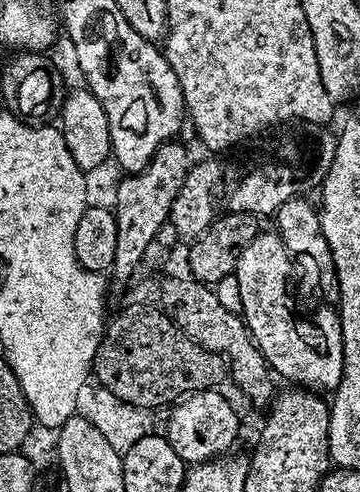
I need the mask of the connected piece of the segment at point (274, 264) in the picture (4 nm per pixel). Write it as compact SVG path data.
M262 230L243 249L243 253L237 262L236 276L239 281L239 301L241 302L240 316L244 319L249 332L253 334L253 340L268 361L270 368L278 376L290 379L290 384L306 391L318 393L336 392L341 374L343 373L343 337L341 336L341 316L336 310L325 307L317 315L317 323L309 319L300 319L293 312L293 299L289 296L289 274L295 271L295 263L291 258L288 248L277 233L272 230Z

